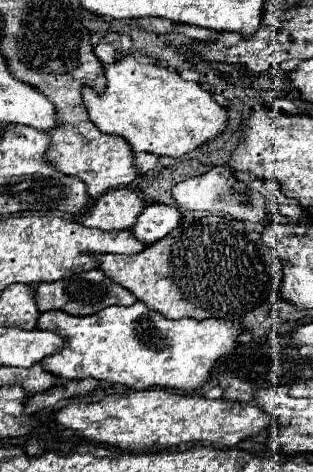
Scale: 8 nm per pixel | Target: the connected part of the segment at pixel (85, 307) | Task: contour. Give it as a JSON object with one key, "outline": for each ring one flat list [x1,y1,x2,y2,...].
{"outline":[[96,268,88,270,88,272,82,272,82,274,74,274,74,278,64,278,64,280,56,280,56,282,48,282,48,284,36,284,34,298,36,298,36,304,38,304,40,312,62,310,62,312,68,312,68,314,74,314,74,316,88,316,88,314,94,314,94,312,98,312,106,306,112,306,112,304,128,306,128,304,136,302,136,296,132,292,128,292,120,284,108,280]]}

